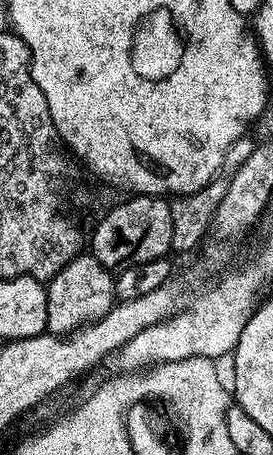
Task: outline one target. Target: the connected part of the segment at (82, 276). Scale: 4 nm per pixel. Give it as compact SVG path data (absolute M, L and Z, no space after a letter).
M80 253L71 259L69 265L65 265L65 269L61 269L61 273L57 273L50 279L46 284L46 289L47 331L53 335L70 335L78 327L84 327L86 323L97 322L101 317L105 317L105 313L109 313L117 302L115 275L108 267L101 265L101 261L97 261L90 253Z

